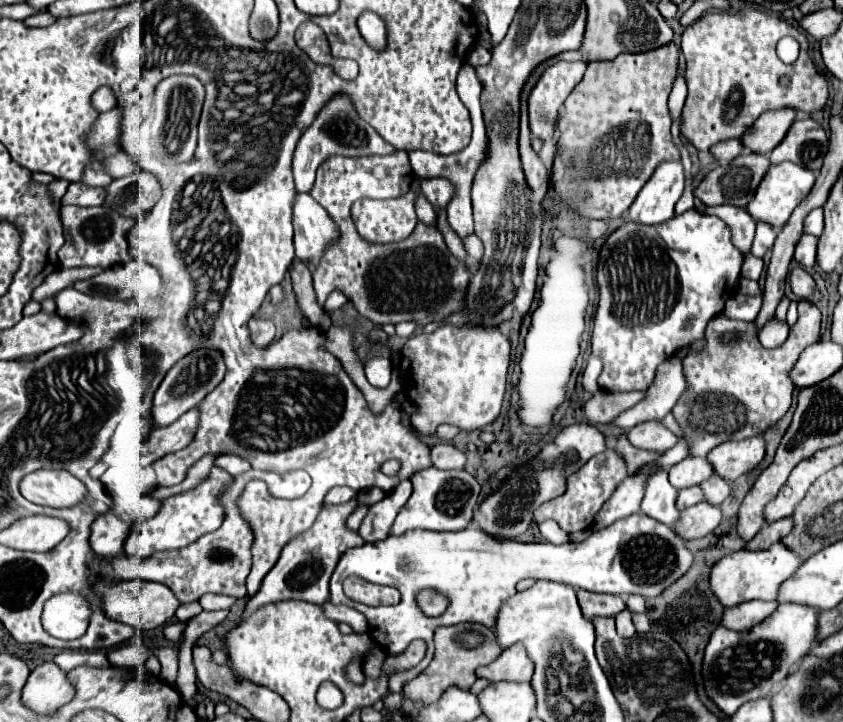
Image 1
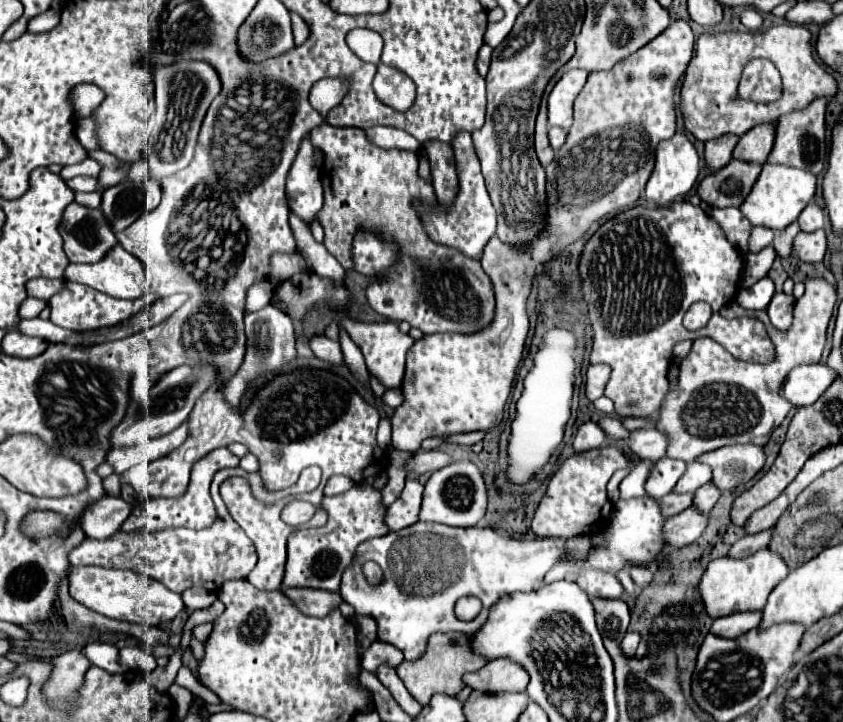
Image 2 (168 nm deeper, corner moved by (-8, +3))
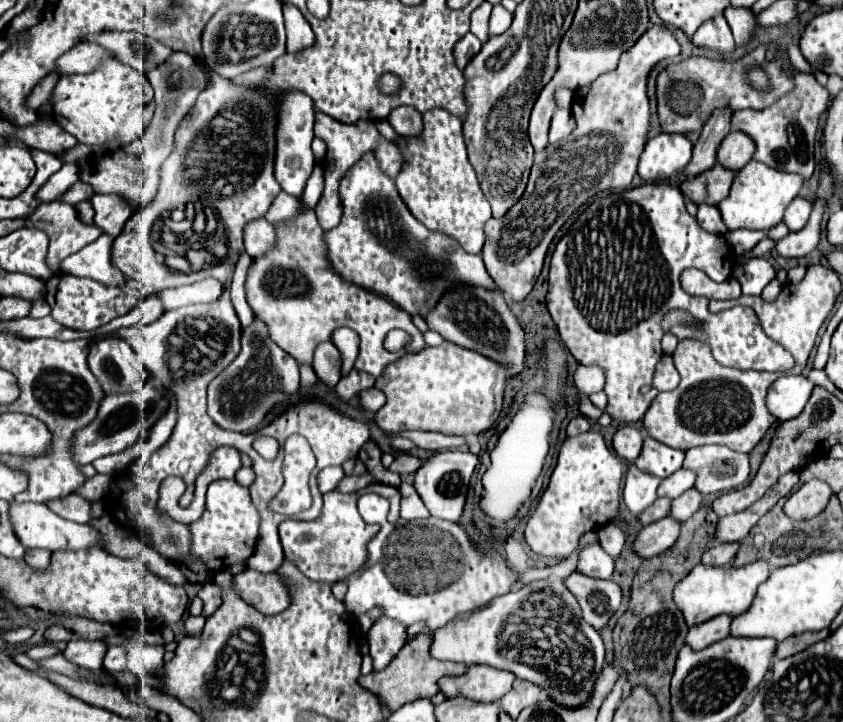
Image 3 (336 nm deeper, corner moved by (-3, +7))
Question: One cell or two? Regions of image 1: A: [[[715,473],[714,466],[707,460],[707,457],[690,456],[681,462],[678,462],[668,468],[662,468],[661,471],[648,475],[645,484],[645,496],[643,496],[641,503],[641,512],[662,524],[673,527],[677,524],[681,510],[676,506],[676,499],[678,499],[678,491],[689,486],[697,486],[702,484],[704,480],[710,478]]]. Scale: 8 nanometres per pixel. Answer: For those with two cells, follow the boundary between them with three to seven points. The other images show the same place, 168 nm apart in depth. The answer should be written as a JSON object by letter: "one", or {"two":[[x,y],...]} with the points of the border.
{"A":{"two":[[667,468],[668,480],[678,490]]}}

